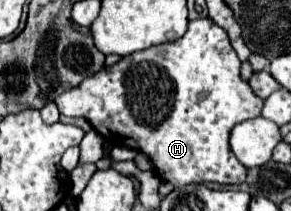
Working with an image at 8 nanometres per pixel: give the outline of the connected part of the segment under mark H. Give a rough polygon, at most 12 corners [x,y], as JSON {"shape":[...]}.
{"shape":[[210,18],[62,92],[174,188],[242,184],[264,100]]}

